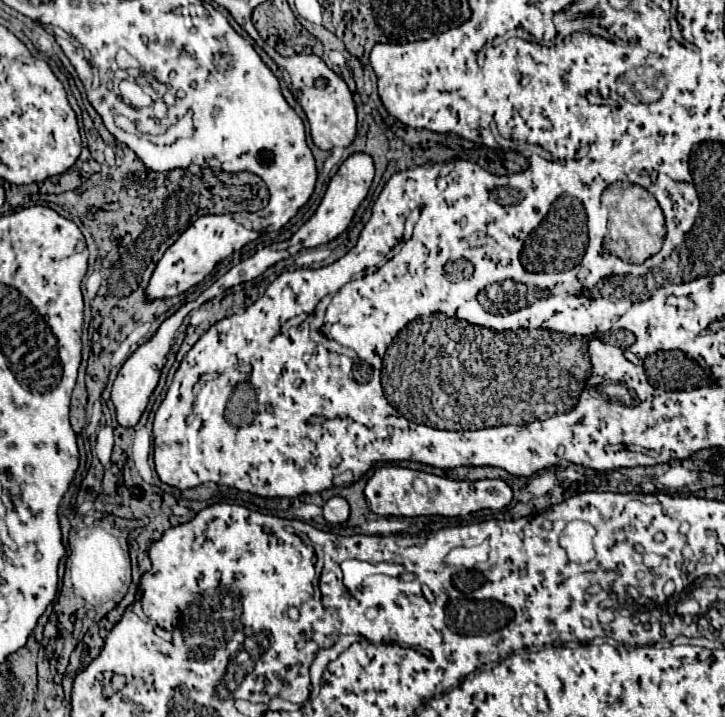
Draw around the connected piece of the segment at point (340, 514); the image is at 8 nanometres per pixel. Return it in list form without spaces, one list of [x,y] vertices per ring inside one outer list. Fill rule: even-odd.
[[[333,496],[325,502],[323,506],[323,518],[331,524],[343,524],[349,520],[349,504],[339,498],[339,496]]]

